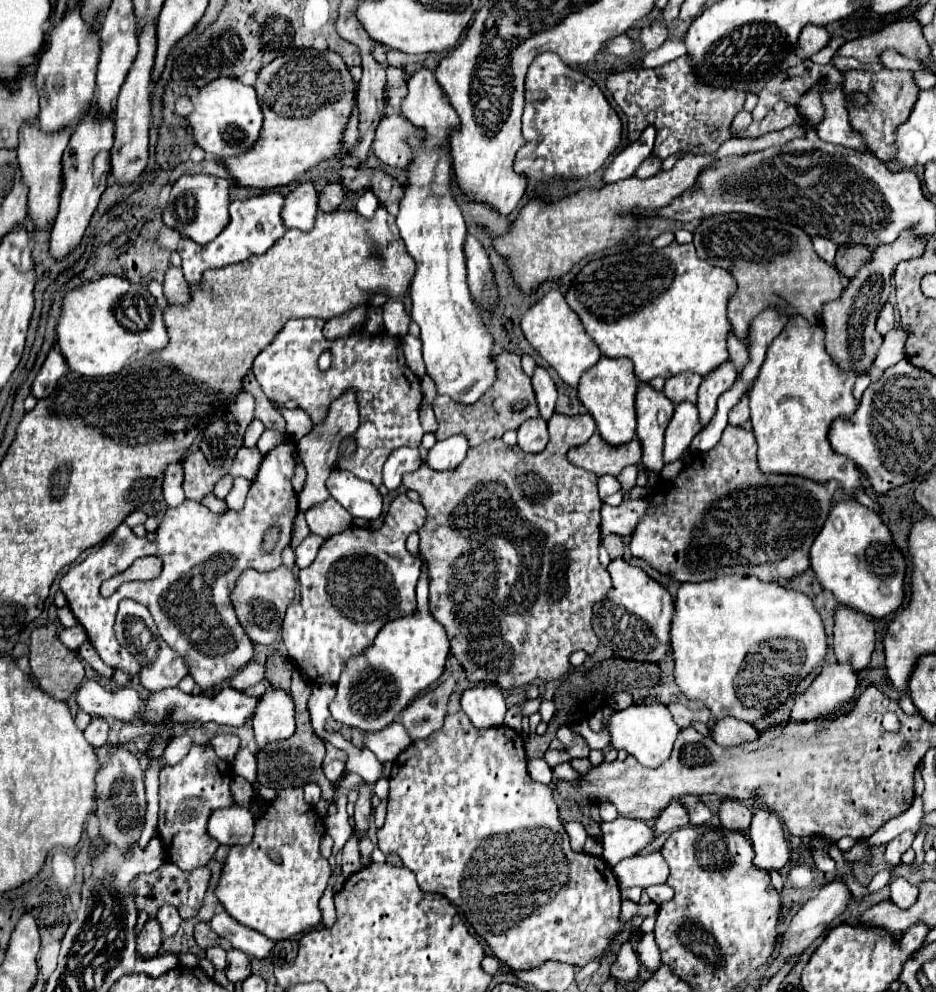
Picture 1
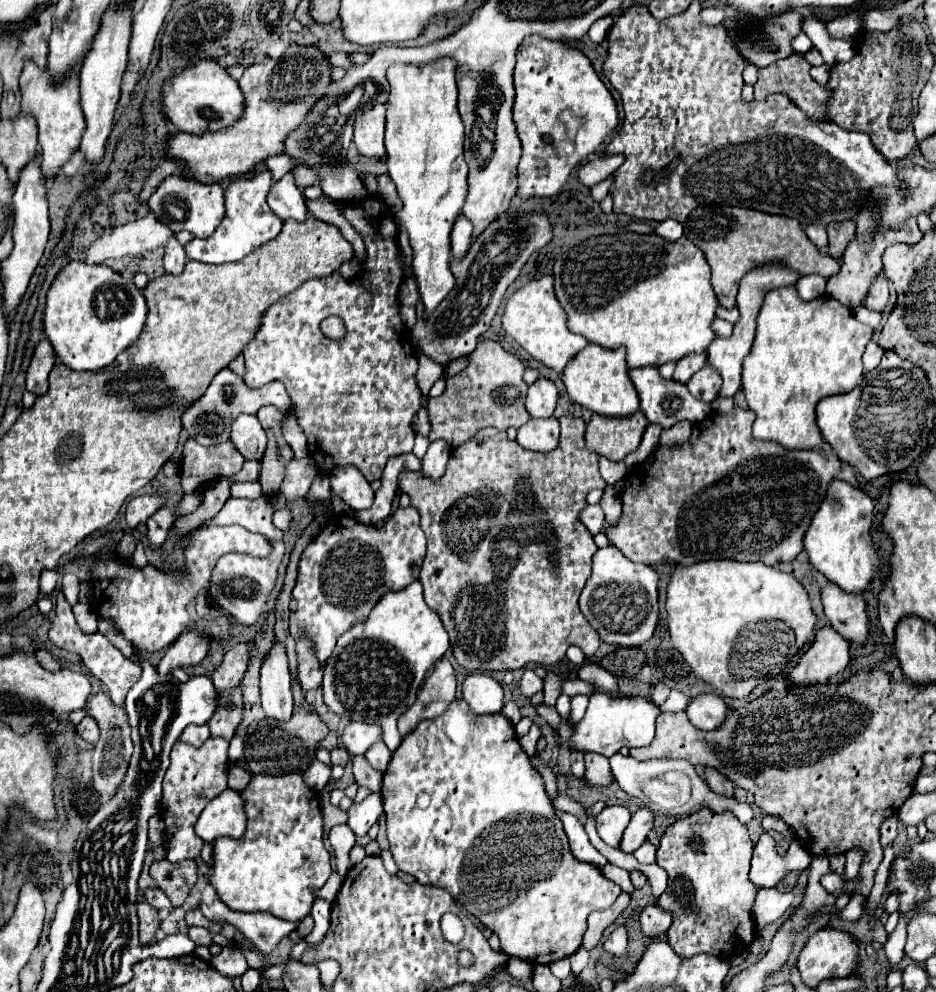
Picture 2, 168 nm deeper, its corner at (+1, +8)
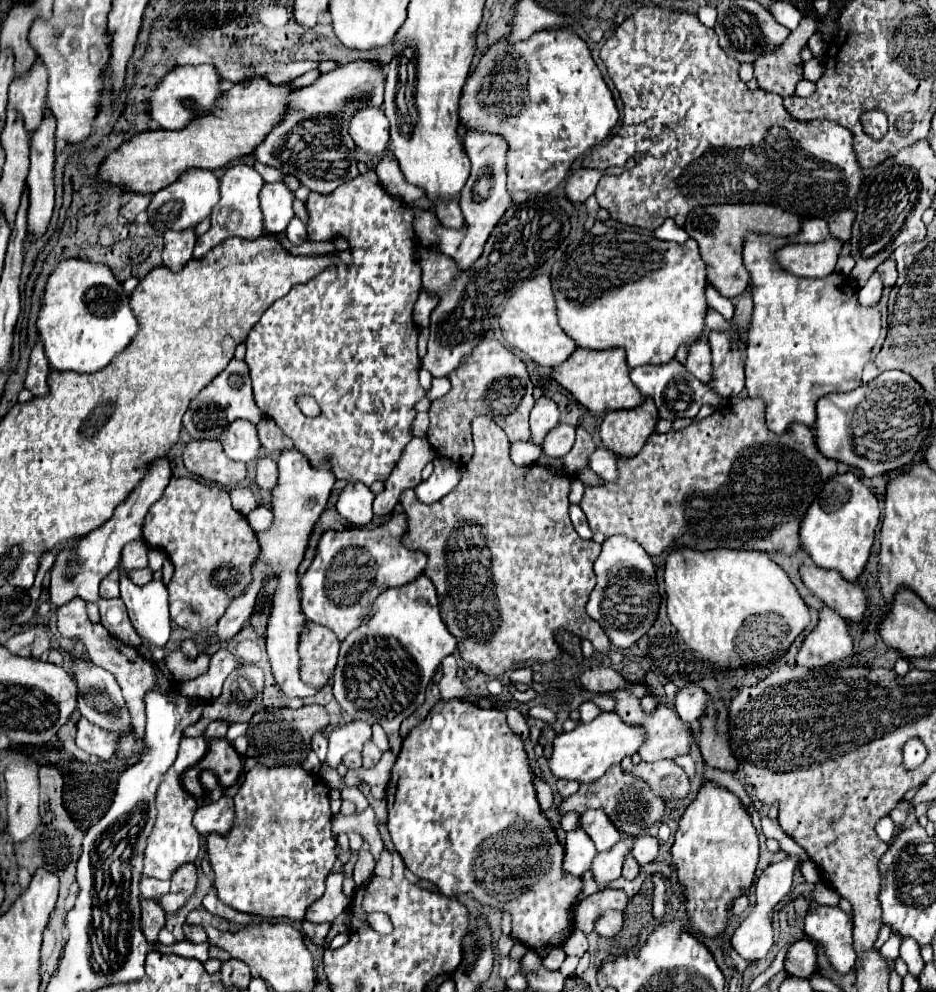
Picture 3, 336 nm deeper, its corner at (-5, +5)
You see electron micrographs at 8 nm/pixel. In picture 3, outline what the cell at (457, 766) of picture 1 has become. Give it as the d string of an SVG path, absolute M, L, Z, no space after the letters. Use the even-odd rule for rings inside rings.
M464 699L438 701L430 709L428 717L422 723L418 723L408 733L408 737L402 741L402 749L398 753L398 759L396 759L394 769L392 769L390 783L386 787L388 831L392 835L396 851L404 859L406 867L412 873L416 873L418 877L436 883L446 897L456 897L456 895L462 895L462 893L472 893L476 897L476 901L480 901L482 905L488 905L488 907L494 907L494 909L500 909L500 911L510 911L512 913L512 935L518 937L520 943L524 943L526 947L562 945L566 941L566 937L570 935L570 931L572 931L572 911L574 911L576 895L582 889L582 881L578 877L570 877L570 875L562 873L562 851L564 851L564 845L558 843L556 833L552 831L548 819L540 811L540 805L538 805L536 793L534 793L532 777L534 777L534 773L532 773L532 769L528 765L524 743L510 729L510 725L506 723L504 711L500 711L500 709L480 709L474 703L464 701Z

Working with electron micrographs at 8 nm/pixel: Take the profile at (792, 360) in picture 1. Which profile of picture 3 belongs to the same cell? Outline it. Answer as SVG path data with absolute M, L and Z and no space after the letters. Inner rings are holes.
M806 219L794 237L746 233L744 267L750 273L754 313L748 329L748 397L766 401L768 429L784 433L792 423L814 427L816 401L828 393L860 387L860 373L880 335L880 309L862 307L850 277L832 273L824 279L796 277L776 261L776 251L790 243L818 243L830 237L824 219Z

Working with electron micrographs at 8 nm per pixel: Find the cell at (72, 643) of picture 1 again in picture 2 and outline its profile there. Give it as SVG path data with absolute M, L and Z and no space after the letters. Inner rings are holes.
M78 602L72 607L72 610L76 622L84 634L94 634L98 630L98 615L88 604Z

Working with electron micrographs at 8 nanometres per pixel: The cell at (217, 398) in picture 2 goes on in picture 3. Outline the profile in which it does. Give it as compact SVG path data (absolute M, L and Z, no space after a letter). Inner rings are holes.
M232 359L214 381L210 381L192 401L184 415L184 429L192 439L218 439L222 429L230 425L234 419L246 419L250 423L258 423L262 417L254 397L252 397L252 381L246 361Z

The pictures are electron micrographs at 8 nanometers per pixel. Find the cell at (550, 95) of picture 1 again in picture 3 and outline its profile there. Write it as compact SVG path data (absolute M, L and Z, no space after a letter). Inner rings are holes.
M544 29L532 33L524 41L502 43L500 39L492 43L484 51L478 67L470 73L460 99L460 123L466 129L494 133L506 141L506 187L510 193L528 191L548 195L564 181L576 157L608 137L610 129L618 123L618 117L612 93L606 87L588 45L572 29ZM512 101L526 101L526 105L518 107L518 115L512 115Z

